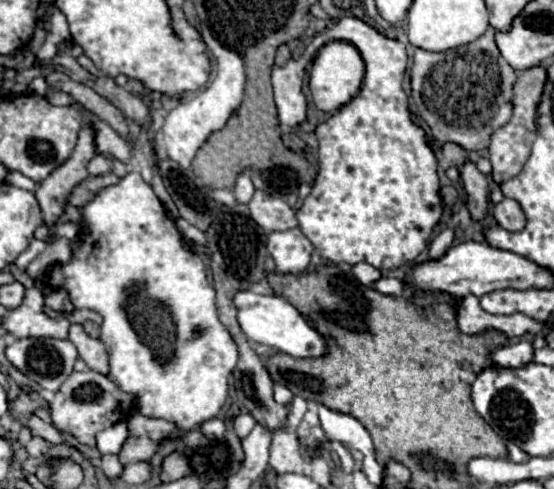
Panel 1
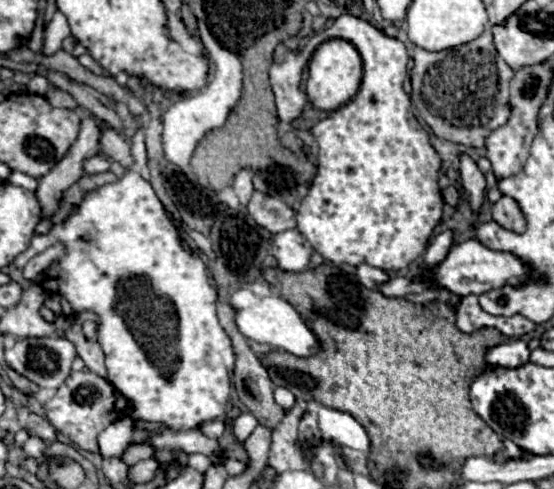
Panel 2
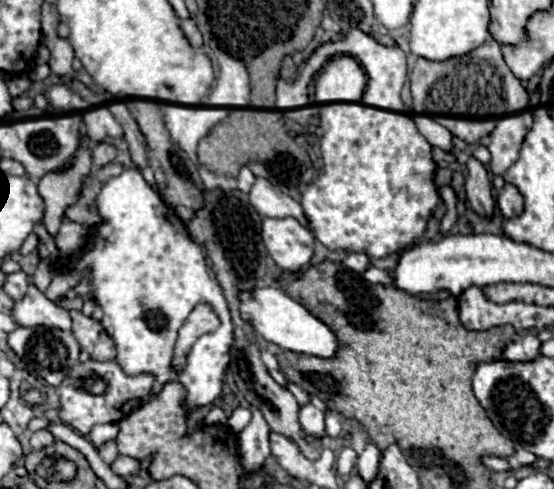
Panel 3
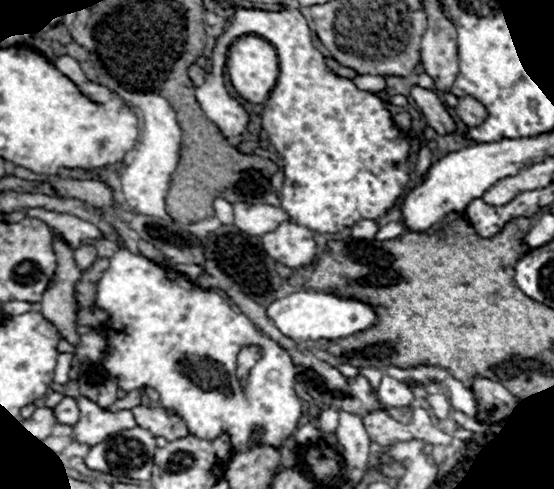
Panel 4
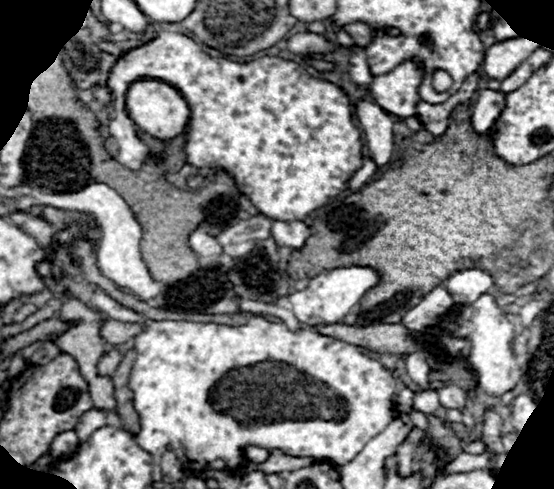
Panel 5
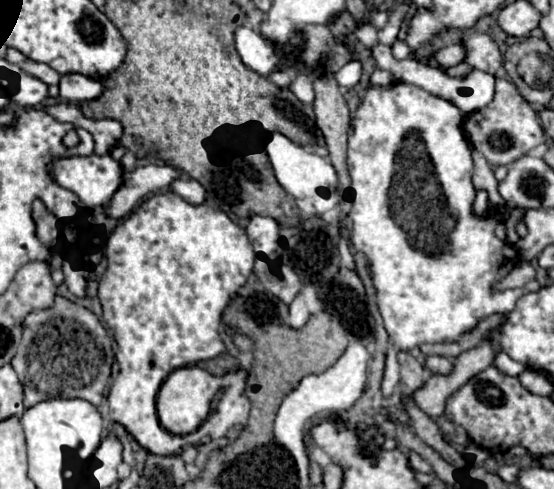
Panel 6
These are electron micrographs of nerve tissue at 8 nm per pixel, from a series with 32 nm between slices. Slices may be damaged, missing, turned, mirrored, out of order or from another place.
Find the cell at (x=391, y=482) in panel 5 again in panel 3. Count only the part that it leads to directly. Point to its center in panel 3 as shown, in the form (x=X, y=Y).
(x=109, y=451)

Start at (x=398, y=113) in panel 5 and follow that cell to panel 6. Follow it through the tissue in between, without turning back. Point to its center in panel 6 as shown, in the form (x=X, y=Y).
(x=93, y=177)

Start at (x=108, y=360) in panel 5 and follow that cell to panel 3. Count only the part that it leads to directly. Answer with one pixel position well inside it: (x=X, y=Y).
(x=103, y=154)

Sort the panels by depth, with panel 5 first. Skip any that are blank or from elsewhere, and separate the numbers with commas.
5, 6, 2, 1, 4, 3

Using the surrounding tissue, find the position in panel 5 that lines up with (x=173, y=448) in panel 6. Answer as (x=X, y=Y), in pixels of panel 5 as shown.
(x=117, y=81)

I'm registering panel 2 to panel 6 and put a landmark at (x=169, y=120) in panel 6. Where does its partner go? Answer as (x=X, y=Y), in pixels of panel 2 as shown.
(x=410, y=342)

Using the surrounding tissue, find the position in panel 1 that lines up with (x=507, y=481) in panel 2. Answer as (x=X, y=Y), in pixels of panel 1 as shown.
(x=507, y=481)

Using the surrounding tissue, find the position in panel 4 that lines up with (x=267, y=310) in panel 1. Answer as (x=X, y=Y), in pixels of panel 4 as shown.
(x=299, y=307)

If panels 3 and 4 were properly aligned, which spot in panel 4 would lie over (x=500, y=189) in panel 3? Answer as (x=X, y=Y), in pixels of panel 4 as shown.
(x=457, y=106)

